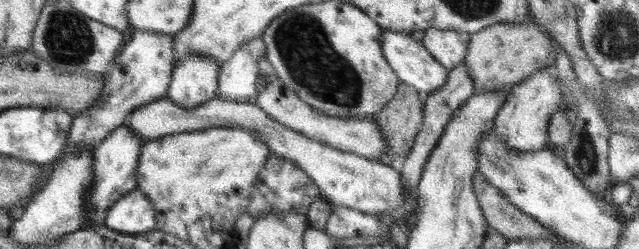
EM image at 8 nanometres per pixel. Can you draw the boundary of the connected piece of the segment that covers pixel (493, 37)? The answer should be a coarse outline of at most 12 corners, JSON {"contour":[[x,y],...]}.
{"contour":[[533,19],[471,34],[475,92],[552,68],[559,44]]}

